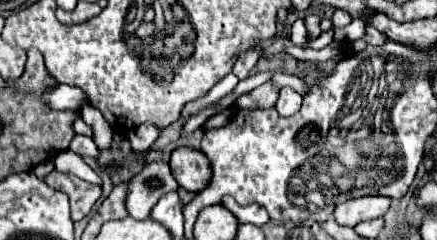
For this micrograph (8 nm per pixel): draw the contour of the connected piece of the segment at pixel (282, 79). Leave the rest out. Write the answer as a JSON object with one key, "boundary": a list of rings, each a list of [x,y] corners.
{"boundary":[[[275,73],[275,75],[271,77],[271,83],[273,83],[273,85],[277,85],[277,89],[281,89],[281,87],[285,87],[285,85],[291,85],[295,91],[299,91],[299,93],[303,95],[303,83],[301,83],[297,77],[293,77],[293,75]]]}

